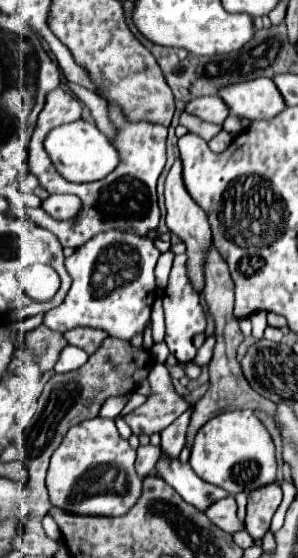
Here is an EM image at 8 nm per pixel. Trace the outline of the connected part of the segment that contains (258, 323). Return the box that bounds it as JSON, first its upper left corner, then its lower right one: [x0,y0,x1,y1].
[250,311,268,340]

